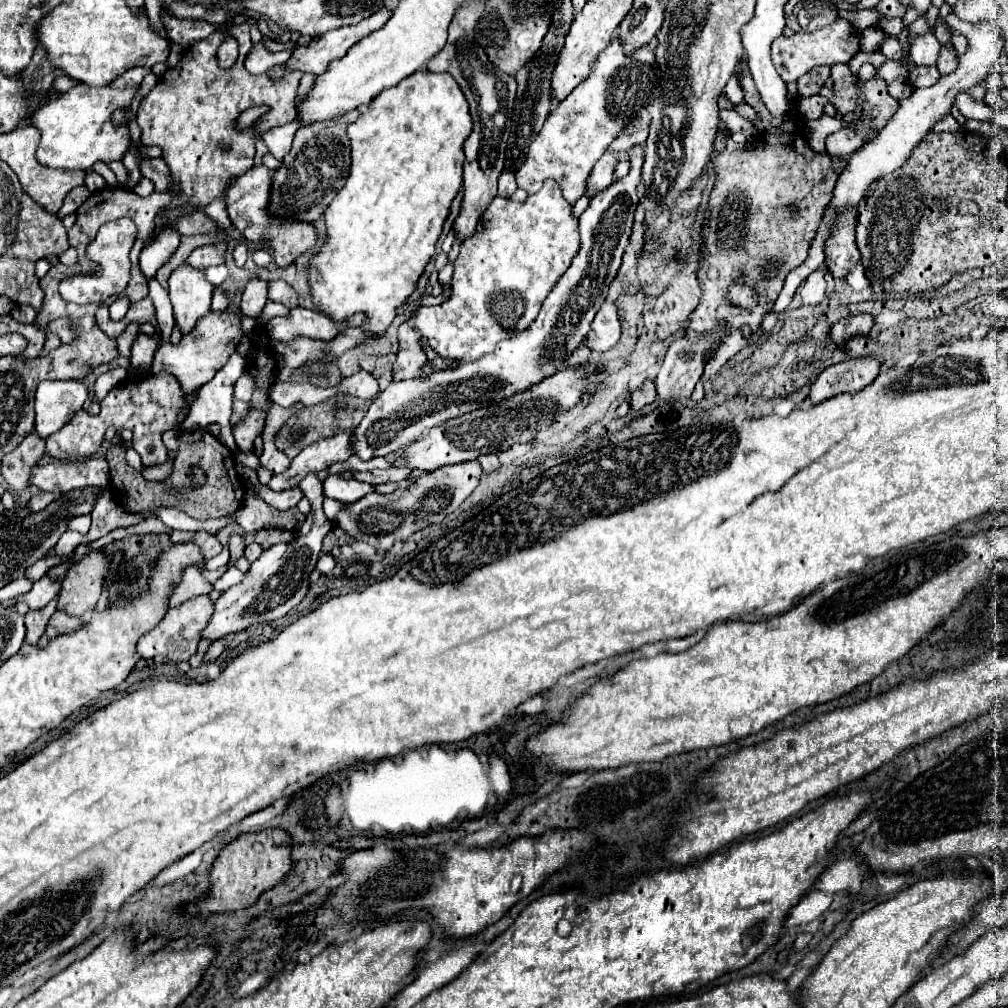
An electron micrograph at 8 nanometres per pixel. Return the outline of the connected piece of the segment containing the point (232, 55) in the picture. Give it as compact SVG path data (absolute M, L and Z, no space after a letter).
M226 36L220 50L218 50L218 64L222 68L230 68L236 62L236 58L238 58L238 44L234 38Z

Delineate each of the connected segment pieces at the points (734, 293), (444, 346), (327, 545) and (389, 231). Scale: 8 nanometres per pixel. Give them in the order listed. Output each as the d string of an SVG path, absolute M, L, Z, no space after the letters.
M732 284L732 286L730 286L730 292L728 292L728 298L730 298L732 302L736 302L738 306L750 306L750 308L752 308L752 306L756 304L756 300L758 300L754 288L742 286L742 284Z
M546 180L542 190L528 196L524 202L514 202L510 198L496 196L488 206L484 218L480 218L480 222L476 224L472 238L468 238L468 242L462 242L460 246L460 254L454 260L454 290L450 300L438 306L420 306L412 318L400 324L398 358L392 366L394 380L418 378L422 374L422 368L428 364L424 346L420 342L422 338L426 338L428 346L438 356L462 362L490 354L500 340L512 338L518 332L526 330L536 320L544 298L556 284L556 278L560 278L568 270L578 248L578 218L572 214L572 204L564 200L554 180Z
M334 528L326 538L324 538L324 552L330 552L334 546L342 546L342 530Z
M418 70L416 74L412 74L412 78L406 78L404 82L400 82L400 86L394 86L392 90L384 90L384 94L378 94L372 100L370 110L364 112L362 116L358 116L356 122L352 122L348 126L348 138L350 138L350 150L352 150L350 174L348 174L344 188L336 194L336 198L324 210L324 226L326 226L324 246L310 258L310 264L308 264L308 284L310 284L312 304L316 310L326 314L332 322L342 322L342 326L338 328L338 334L344 334L348 330L348 326L344 322L350 316L354 316L356 312L362 312L362 314L366 314L366 322L360 328L370 332L372 338L382 338L386 334L388 326L392 324L392 320L396 318L396 308L400 308L406 302L406 298L410 298L412 292L416 290L416 284L418 284L420 276L424 274L426 264L434 256L434 244L442 234L442 226L444 226L444 220L448 218L450 204L456 198L456 194L460 192L462 162L464 162L462 144L470 132L472 132L470 108L468 108L468 102L464 98L460 86L456 84L456 80L450 74L432 74L428 70Z

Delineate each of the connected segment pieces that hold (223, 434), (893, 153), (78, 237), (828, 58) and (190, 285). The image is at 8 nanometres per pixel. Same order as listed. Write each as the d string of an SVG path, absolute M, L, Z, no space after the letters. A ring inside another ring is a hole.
M238 352L228 358L228 364L222 366L220 372L216 372L214 380L208 382L198 390L198 398L192 400L192 408L188 418L184 420L182 428L192 430L192 428L206 428L208 424L218 424L220 426L220 436L218 440L236 452L236 444L230 432L230 414L232 414L232 392L234 392L234 382L242 376L246 368L244 356Z
M948 14L946 22L952 30L960 32L968 40L968 50L962 56L958 56L958 68L950 74L942 74L936 84L932 84L928 88L914 90L910 94L910 98L900 102L898 112L890 118L890 122L884 126L884 130L880 130L880 134L870 144L866 144L864 148L856 150L852 154L852 158L848 160L848 168L840 174L840 178L836 182L834 198L830 202L836 210L836 216L840 216L840 212L846 210L848 206L858 208L860 200L866 194L866 188L876 178L882 178L882 176L898 170L904 164L904 160L908 158L908 154L912 152L912 146L916 146L928 134L928 130L932 130L932 124L936 120L940 120L942 116L950 114L950 106L952 106L952 100L956 98L956 94L986 80L990 76L994 64L998 62L998 56L1004 52L1004 34L998 28L998 24L988 22L988 20L970 24L960 18L954 18L954 14Z
M104 188L104 190L98 190L94 194L90 194L90 198L78 208L76 212L76 222L74 226L68 230L68 240L70 240L70 246L78 250L80 254L80 262L82 258L86 258L86 248L88 248L88 242L92 242L92 238L96 236L98 228L110 220L118 220L118 218L132 218L138 226L138 240L132 248L132 254L130 254L130 260L132 260L132 274L130 274L130 282L128 282L128 288L124 292L124 296L128 296L132 302L136 300L142 300L144 298L144 276L142 272L138 270L138 256L140 256L140 250L144 246L144 240L152 234L154 226L156 226L156 214L166 206L170 204L174 198L174 194L168 194L168 192L152 192L150 196L146 198L140 198L138 194L134 194L132 190L128 188Z
M836 20L816 32L796 32L790 38L780 36L772 44L772 60L782 80L796 82L798 76L810 72L816 66L832 66L836 62L850 62L858 54L858 30L848 20Z
M182 262L170 276L170 300L174 306L174 318L182 334L188 334L196 322L208 314L214 284L206 280L204 270Z

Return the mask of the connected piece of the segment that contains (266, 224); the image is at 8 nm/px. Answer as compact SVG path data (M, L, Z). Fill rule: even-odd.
M254 166L248 170L248 174L240 174L232 186L224 192L226 206L228 206L228 216L232 220L232 226L248 240L254 244L264 244L274 250L274 262L278 266L288 266L294 262L306 248L308 248L308 238L314 238L314 228L312 224L296 224L296 226L284 226L278 224L266 210L268 206L268 190L270 190L272 178L270 170L266 166Z

